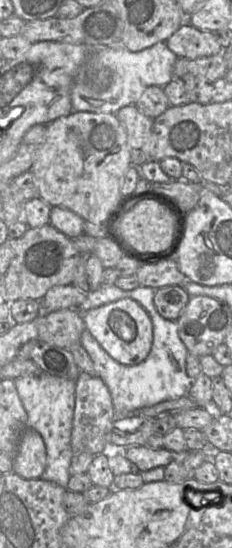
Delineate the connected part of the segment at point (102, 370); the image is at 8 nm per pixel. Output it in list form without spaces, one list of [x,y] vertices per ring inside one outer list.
[[[115,285],[100,286],[97,290],[86,294],[84,302],[77,309],[86,313],[120,299],[130,298],[140,303],[148,312],[153,326],[153,343],[149,355],[137,365],[124,365],[113,359],[85,329],[80,337],[80,344],[93,361],[97,376],[107,386],[112,403],[117,413],[129,413],[144,407],[154,406],[160,402],[177,399],[188,395],[192,379],[186,373],[186,356],[189,353],[178,334],[177,322],[163,318],[154,305],[155,290],[140,286],[133,290],[122,290]]]

